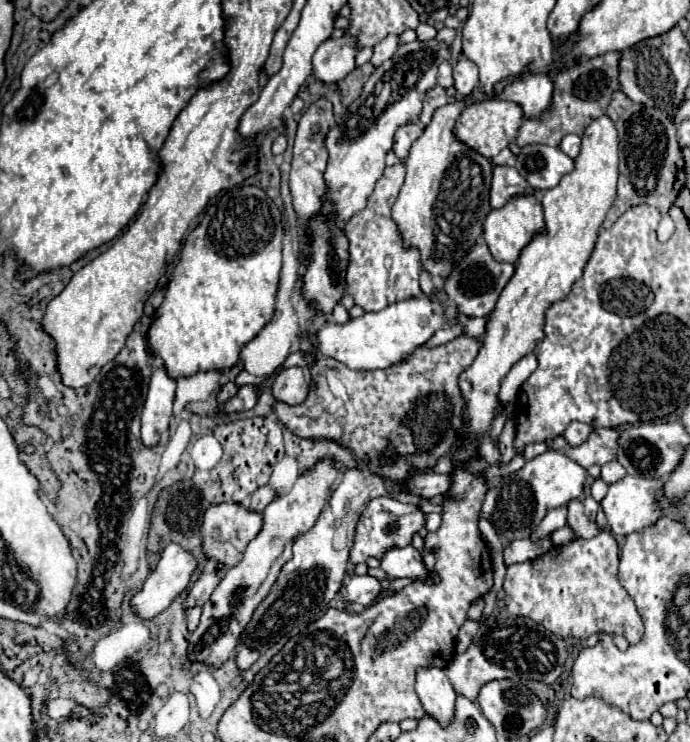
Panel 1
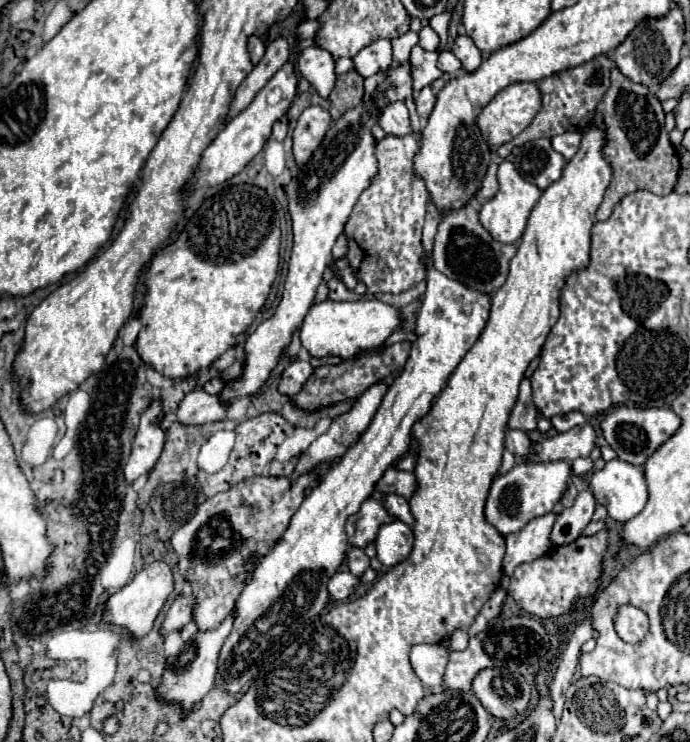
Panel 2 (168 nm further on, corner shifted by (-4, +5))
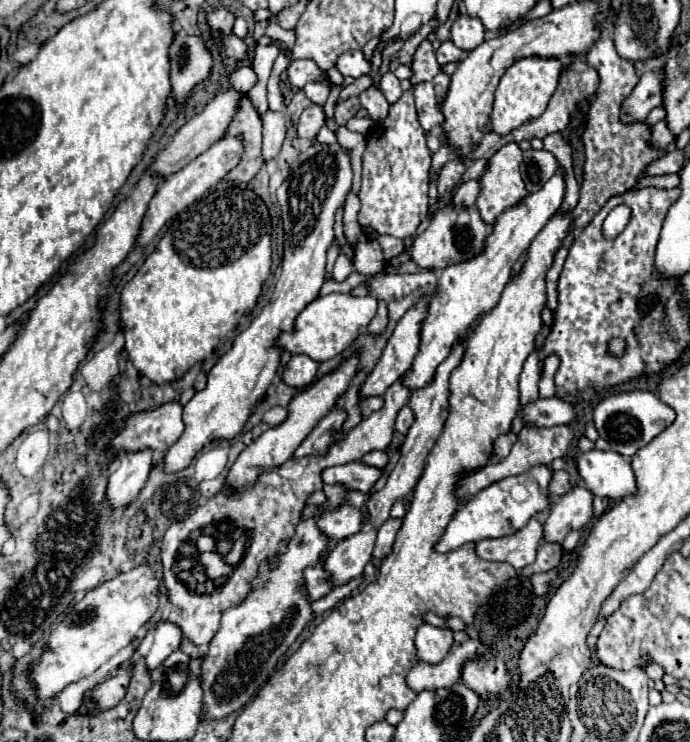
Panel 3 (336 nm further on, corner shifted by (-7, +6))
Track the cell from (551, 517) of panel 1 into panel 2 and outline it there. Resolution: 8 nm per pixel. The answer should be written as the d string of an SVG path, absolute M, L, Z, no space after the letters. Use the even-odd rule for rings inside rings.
M548 512L540 518L534 518L524 526L524 530L506 536L506 556L502 560L504 574L512 574L516 566L524 562L534 562L536 558L548 554L552 548L550 532L556 522L556 512Z

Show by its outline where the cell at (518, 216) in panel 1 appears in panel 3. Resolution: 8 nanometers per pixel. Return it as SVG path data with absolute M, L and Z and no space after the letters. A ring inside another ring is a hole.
M507 143L491 155L491 159L485 167L485 173L479 177L481 191L479 191L479 197L475 201L475 205L479 209L479 215L485 223L491 225L501 211L505 211L507 207L517 205L523 197L527 197L527 189L525 189L525 183L523 183L521 171L519 171L521 163L523 163L523 151L519 149L517 143Z

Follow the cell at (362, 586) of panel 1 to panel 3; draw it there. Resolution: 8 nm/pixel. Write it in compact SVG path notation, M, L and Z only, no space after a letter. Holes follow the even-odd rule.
M321 565L303 571L303 585L305 585L305 591L307 591L307 599L311 599L311 601L321 599L331 591L329 575L321 569Z

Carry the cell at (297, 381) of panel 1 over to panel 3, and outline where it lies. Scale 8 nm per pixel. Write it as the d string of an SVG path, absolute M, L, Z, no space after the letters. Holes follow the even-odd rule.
M293 355L291 361L283 369L283 381L289 387L303 389L303 387L313 383L313 379L317 375L317 369L319 369L319 363L311 361L311 357L307 357L307 355Z

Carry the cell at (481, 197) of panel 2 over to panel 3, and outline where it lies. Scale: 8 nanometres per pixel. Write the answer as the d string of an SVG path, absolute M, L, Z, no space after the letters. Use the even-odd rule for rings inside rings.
M467 181L455 191L451 205L453 207L473 207L477 195L479 195L479 181Z

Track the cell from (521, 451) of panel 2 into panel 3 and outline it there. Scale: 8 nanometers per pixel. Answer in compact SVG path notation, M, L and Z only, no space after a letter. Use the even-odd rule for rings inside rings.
M505 433L505 435L501 435L499 439L497 439L497 443L495 443L495 447L497 447L497 453L501 453L501 455L507 455L507 451L509 451L509 447L513 445L517 441L517 435L515 433Z

